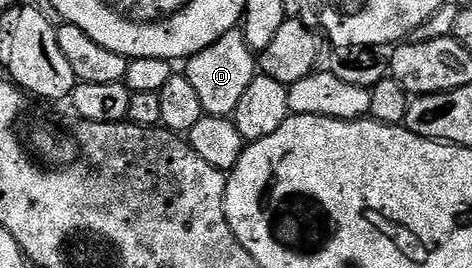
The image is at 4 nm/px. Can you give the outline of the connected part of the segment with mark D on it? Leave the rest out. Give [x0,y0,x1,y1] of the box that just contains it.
[185,28,257,117]

